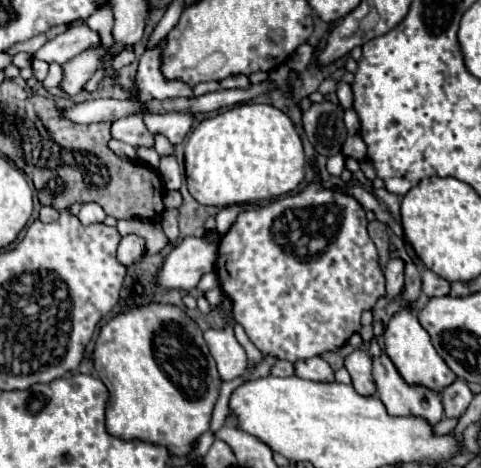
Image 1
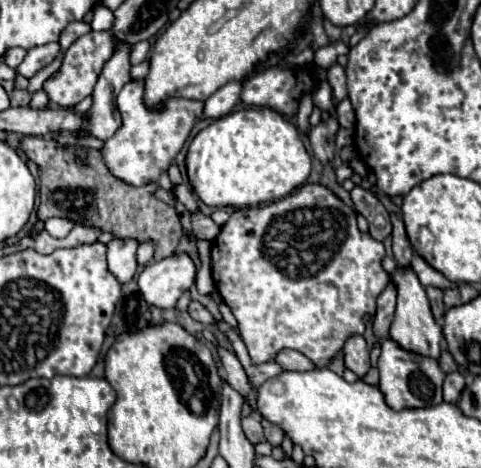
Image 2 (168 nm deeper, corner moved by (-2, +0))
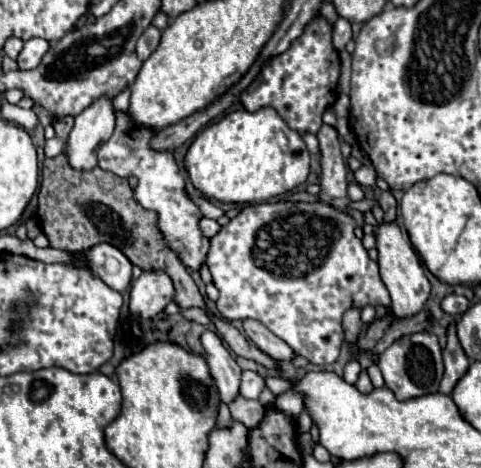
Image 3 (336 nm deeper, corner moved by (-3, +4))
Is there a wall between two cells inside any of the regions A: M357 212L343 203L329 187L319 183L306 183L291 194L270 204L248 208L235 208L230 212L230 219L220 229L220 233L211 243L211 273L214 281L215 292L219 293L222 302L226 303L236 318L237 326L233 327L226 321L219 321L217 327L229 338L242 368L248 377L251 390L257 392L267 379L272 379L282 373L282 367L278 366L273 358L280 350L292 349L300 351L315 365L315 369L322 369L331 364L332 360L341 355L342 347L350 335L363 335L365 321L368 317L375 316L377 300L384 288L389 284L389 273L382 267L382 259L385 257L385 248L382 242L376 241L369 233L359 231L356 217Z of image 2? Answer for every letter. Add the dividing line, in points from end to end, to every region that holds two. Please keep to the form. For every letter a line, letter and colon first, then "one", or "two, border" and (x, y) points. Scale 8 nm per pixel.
A: two, border (236, 327), (235, 329), (244, 343), (247, 353), (256, 364), (272, 360)

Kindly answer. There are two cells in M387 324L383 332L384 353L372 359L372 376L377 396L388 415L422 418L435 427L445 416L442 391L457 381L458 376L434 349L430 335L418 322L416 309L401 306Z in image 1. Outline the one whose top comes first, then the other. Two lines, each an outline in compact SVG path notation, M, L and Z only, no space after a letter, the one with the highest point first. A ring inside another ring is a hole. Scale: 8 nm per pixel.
M401 306L387 324L383 332L382 348L406 384L410 387L426 387L434 393L442 394L446 387L458 380L458 376L434 349L426 329L418 322L416 309Z
M386 353L372 359L372 364L372 376L377 389L377 396L384 404L388 415L392 417L414 416L422 418L433 427L443 420L445 414L441 394L434 393L434 391L426 389L426 387L410 387L398 374L398 370Z

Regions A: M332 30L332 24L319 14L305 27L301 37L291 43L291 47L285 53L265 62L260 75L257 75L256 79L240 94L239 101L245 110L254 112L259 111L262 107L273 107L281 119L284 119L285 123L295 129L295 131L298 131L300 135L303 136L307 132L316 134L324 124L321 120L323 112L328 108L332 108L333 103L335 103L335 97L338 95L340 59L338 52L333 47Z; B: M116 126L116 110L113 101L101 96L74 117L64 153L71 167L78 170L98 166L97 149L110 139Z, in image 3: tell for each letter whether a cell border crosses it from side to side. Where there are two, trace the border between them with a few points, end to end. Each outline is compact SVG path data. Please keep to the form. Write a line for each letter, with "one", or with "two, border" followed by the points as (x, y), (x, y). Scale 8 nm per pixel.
A: one
B: one

